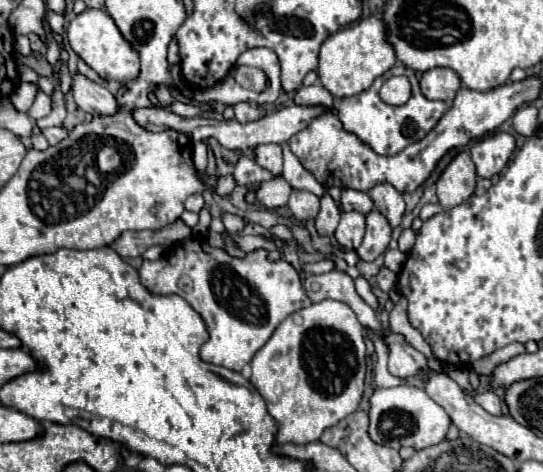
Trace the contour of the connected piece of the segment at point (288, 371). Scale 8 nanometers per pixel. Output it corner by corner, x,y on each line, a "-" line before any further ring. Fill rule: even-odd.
323,299
289,315
255,353
251,383
267,401
269,415
279,423
277,443
319,441
327,427
359,407
367,373
363,339
357,317
347,317
347,305

